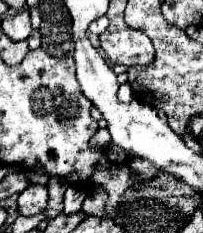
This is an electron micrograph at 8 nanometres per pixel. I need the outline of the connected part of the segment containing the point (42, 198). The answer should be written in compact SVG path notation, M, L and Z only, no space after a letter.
M29 184L23 194L17 198L17 210L21 216L39 214L47 208L47 186L41 184Z

